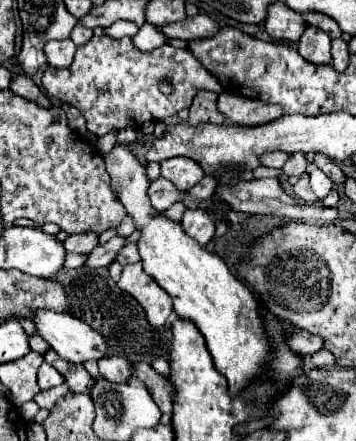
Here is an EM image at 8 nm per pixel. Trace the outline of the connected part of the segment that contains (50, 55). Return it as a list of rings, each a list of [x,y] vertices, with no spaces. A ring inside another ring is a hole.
[[[71,39],[65,41],[49,41],[45,45],[45,57],[51,67],[69,67],[73,63],[75,43]]]

